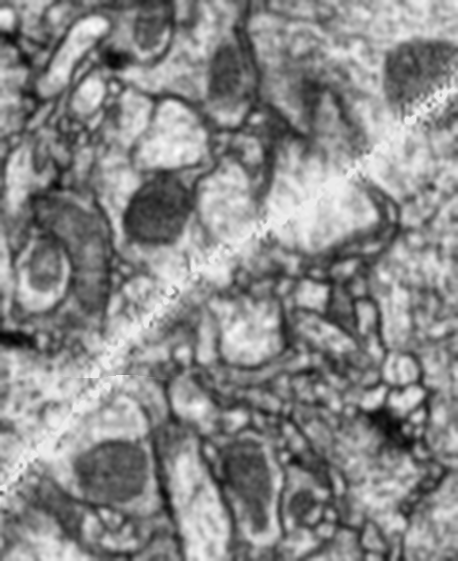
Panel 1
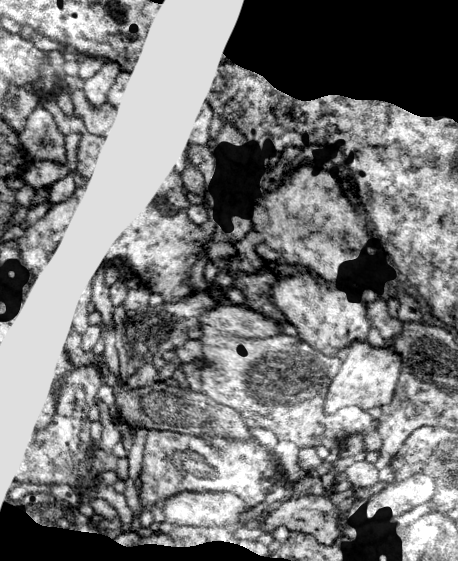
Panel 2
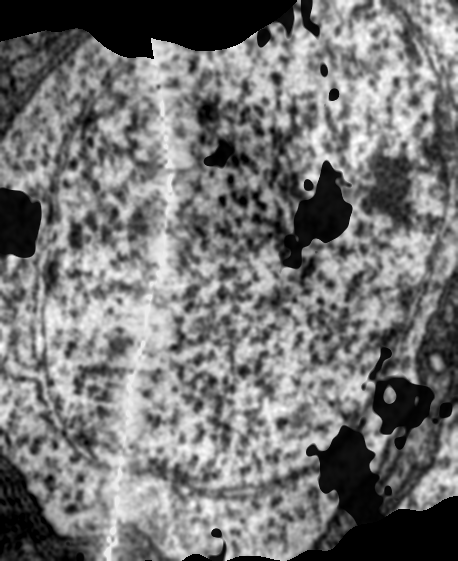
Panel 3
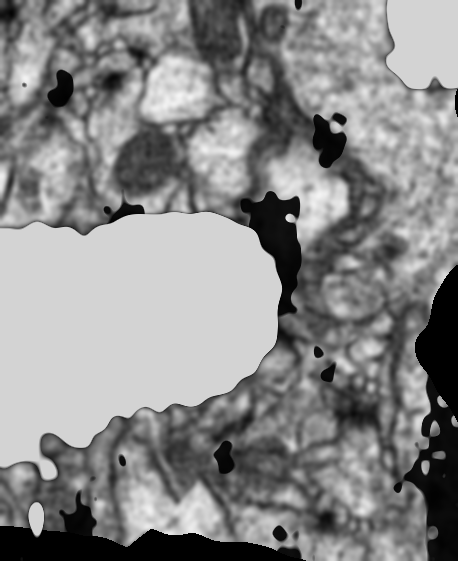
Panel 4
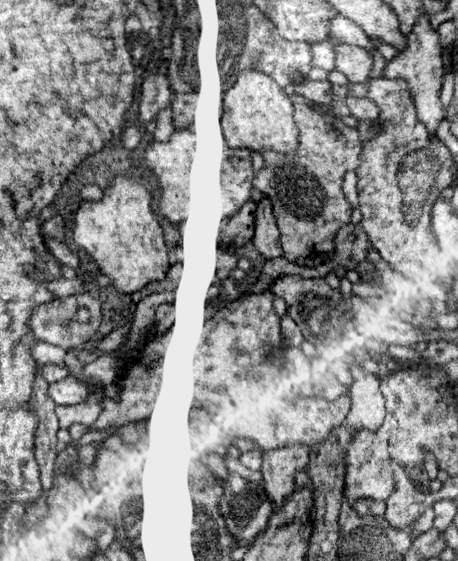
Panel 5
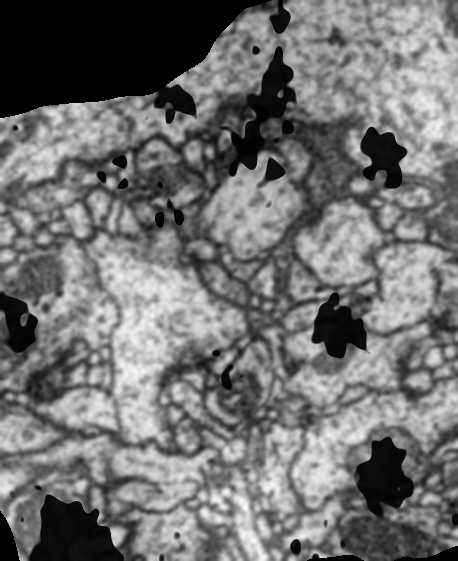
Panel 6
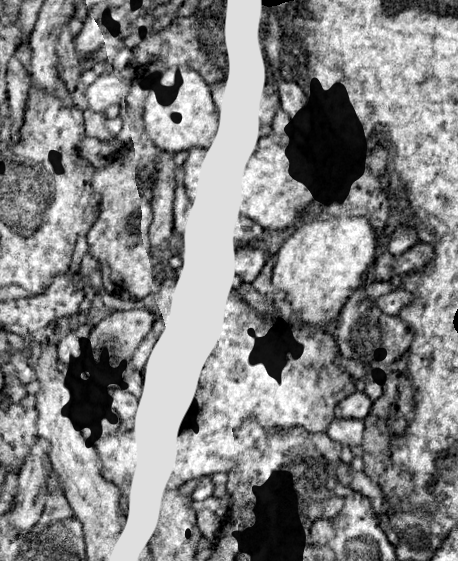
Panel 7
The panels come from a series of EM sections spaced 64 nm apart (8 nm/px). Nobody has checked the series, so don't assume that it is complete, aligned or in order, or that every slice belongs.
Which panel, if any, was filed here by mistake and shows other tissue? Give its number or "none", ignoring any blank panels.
3

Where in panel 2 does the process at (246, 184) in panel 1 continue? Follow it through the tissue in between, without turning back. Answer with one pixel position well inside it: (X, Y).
(327, 319)

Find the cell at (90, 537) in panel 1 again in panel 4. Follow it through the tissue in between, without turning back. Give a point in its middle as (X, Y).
(20, 476)

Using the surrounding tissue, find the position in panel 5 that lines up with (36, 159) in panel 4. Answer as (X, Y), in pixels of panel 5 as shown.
(407, 191)

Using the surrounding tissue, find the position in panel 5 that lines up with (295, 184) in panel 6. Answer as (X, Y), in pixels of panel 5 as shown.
(115, 199)

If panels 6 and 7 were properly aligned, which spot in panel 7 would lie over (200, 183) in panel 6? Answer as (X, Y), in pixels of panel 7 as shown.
(356, 303)

